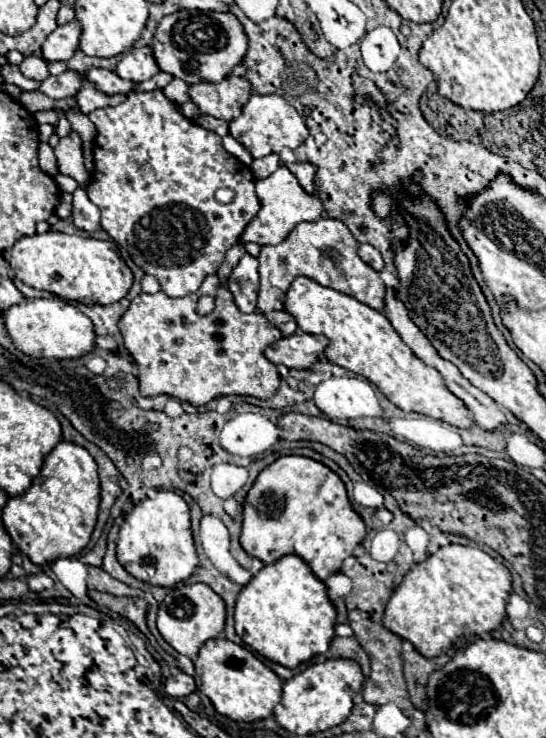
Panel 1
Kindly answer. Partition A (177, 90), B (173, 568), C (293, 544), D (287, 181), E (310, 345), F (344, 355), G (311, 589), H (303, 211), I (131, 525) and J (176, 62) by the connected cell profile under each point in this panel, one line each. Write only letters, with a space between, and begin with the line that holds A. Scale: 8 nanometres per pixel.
A
B I
C
D H
E
F
G
J

